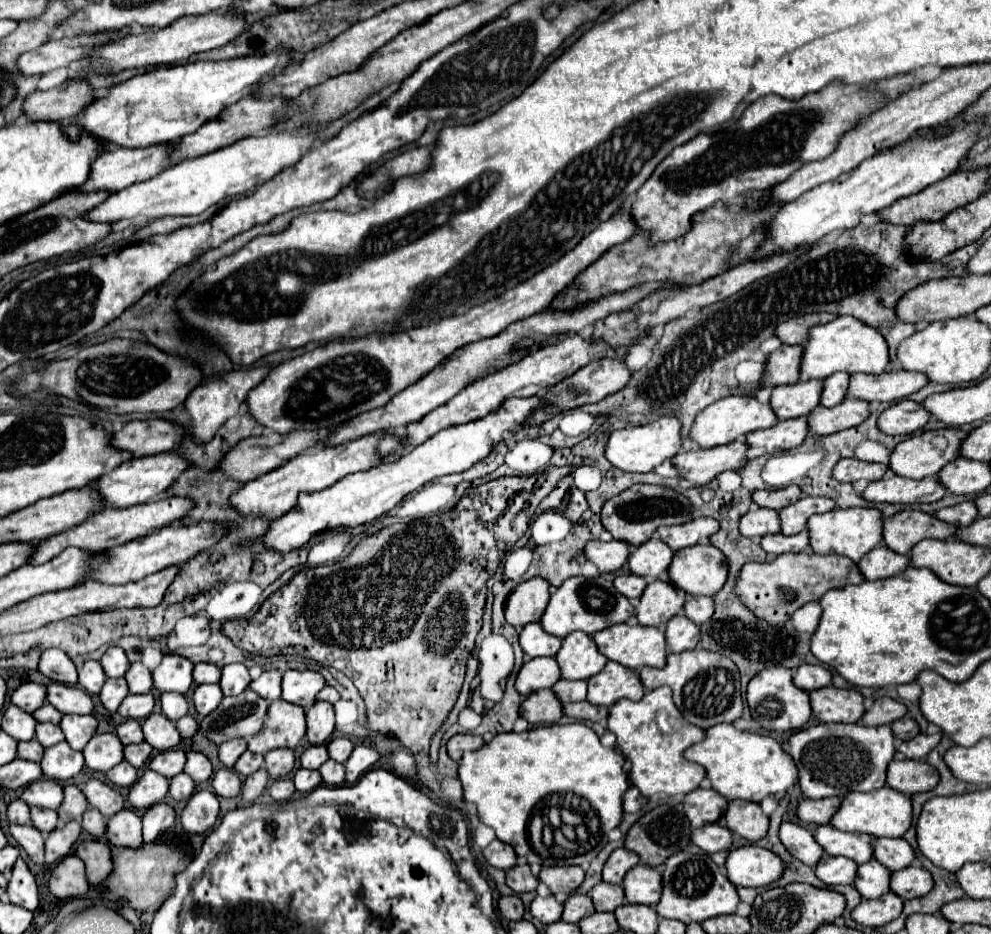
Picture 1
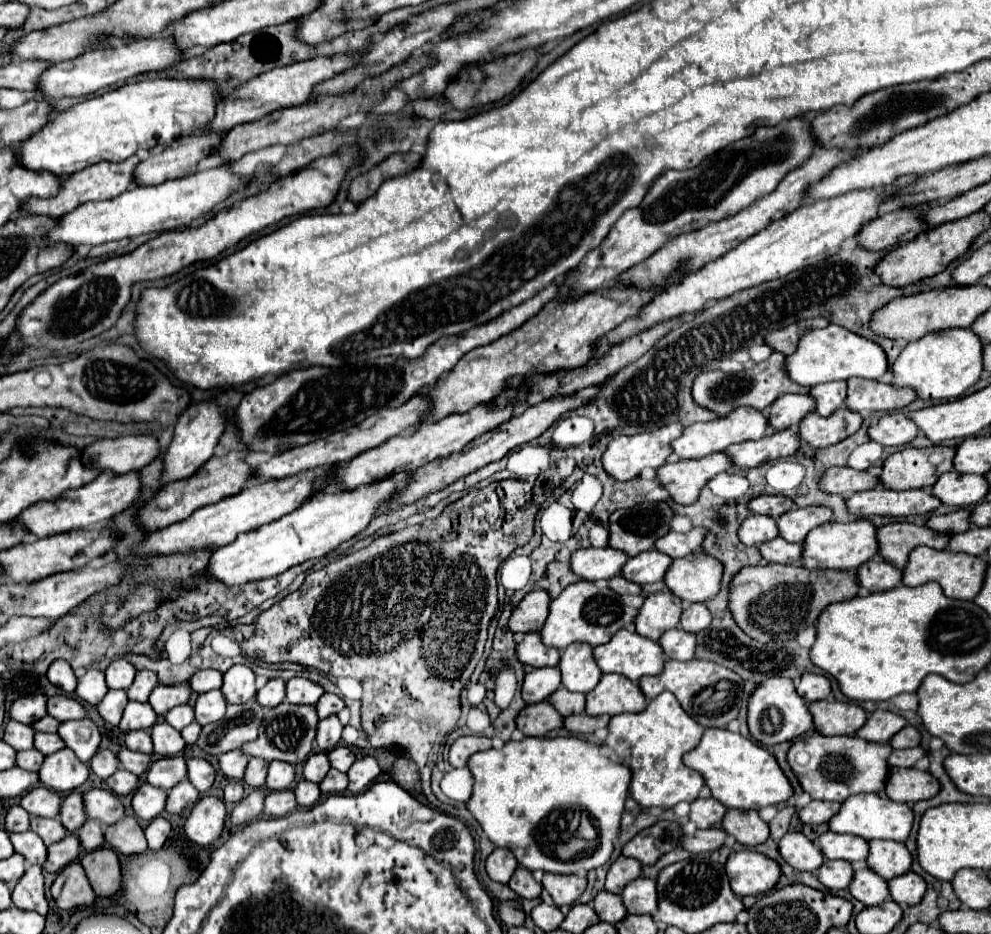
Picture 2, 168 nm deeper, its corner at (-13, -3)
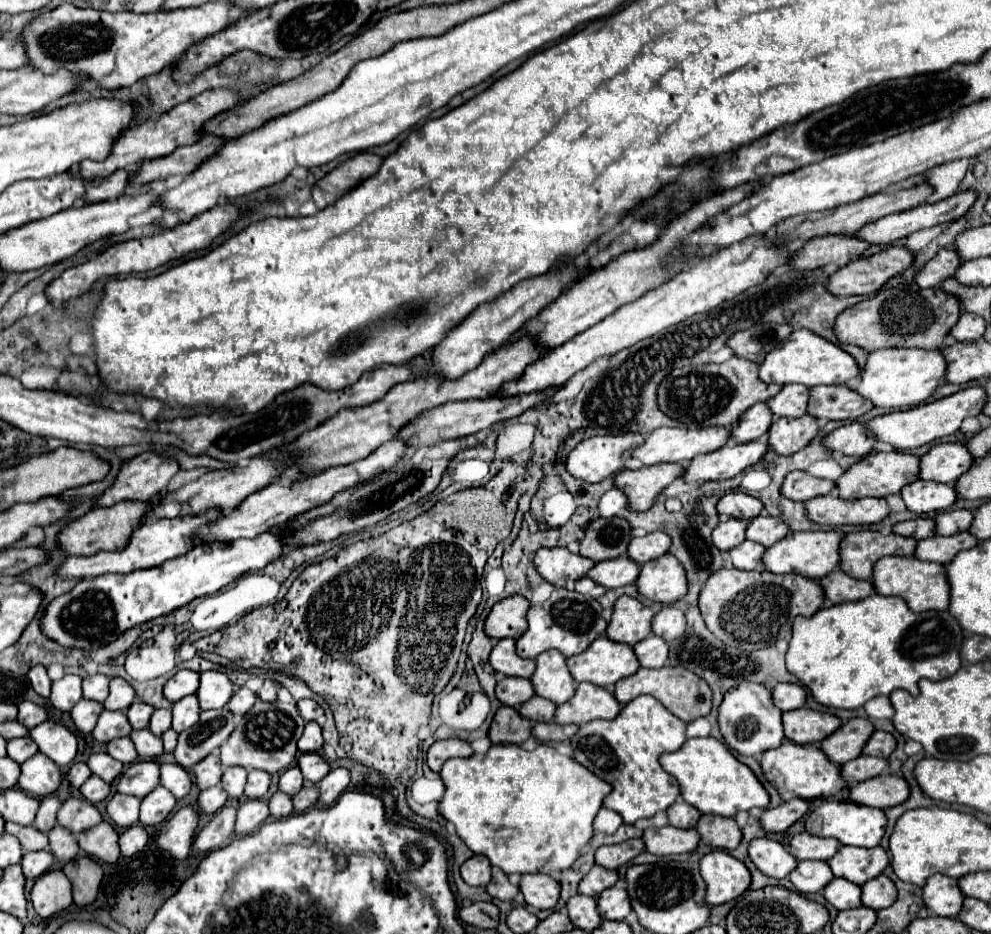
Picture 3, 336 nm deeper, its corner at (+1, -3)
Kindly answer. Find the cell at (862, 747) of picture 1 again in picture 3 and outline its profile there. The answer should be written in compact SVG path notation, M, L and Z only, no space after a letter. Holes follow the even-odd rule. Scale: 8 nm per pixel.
M784 741L780 747L762 753L760 767L764 777L776 787L776 791L784 801L792 797L800 799L832 797L846 787L840 775L840 767L832 765L816 745L796 745L792 741Z

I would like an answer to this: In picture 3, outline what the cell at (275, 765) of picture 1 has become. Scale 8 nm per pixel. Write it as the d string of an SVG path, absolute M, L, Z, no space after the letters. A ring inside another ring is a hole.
M258 769L248 771L248 781L246 781L246 789L244 789L244 795L248 799L262 799L266 795L268 787L270 787L270 775L268 773L258 771Z

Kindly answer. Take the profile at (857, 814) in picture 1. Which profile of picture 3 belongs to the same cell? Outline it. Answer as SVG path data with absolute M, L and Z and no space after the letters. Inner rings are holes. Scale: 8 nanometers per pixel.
M824 801L816 807L804 821L806 831L816 837L834 837L840 845L856 845L856 847L876 847L886 831L884 811L874 807L856 805L852 801Z

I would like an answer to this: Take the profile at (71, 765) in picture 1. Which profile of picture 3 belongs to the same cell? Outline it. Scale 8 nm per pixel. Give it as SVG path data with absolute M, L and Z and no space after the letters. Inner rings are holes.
M36 753L28 761L24 761L20 765L20 771L22 773L18 779L18 787L34 797L46 797L54 793L62 781L60 769L44 753Z

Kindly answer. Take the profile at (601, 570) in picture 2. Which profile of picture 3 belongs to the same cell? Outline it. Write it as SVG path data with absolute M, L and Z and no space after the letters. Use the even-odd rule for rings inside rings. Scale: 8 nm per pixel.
M538 549L534 565L540 573L540 577L544 577L544 581L552 583L554 587L564 587L566 581L570 579L580 579L584 577L594 563L578 553L570 553L568 549Z

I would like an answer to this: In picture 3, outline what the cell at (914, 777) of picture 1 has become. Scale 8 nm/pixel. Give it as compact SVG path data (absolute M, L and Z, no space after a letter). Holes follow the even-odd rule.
M880 775L850 789L850 801L858 805L868 805L876 809L888 809L904 803L910 795L908 783L904 777Z

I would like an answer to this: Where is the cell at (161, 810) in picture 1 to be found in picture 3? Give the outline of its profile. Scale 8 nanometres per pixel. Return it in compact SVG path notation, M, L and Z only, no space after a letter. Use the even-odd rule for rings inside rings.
M140 825L128 827L118 839L118 847L124 857L132 857L132 855L140 853L146 847L146 843L148 843L148 835L146 835L144 827L140 827Z

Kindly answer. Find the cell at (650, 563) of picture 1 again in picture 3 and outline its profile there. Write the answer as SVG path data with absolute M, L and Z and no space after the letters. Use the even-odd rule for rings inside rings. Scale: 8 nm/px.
M618 557L612 561L596 563L588 571L588 577L598 585L604 585L606 589L616 589L628 583L634 583L638 573L640 573L640 567L636 563L632 563L628 557Z

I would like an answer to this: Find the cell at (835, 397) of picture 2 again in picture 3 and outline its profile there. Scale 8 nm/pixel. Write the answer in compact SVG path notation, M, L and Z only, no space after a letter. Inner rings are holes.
M784 385L780 393L766 401L774 419L780 417L802 417L806 413L808 387L804 385Z

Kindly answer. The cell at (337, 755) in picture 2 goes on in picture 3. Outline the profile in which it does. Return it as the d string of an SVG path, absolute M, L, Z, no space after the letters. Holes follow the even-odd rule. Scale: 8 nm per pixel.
M302 753L298 759L298 767L300 767L304 779L308 779L312 783L318 783L330 771L328 761L318 753Z

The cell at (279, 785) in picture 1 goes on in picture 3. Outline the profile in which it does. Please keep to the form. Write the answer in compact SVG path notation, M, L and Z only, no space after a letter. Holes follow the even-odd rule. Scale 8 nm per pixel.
M244 801L236 813L234 835L248 835L254 833L266 819L270 817L268 805L264 801Z

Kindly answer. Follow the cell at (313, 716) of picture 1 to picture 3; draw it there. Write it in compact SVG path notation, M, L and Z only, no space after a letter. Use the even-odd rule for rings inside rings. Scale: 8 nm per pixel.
M316 721L306 723L304 735L302 735L300 741L298 741L298 749L300 749L302 753L316 753L316 751L322 749L322 743L324 743L324 739L322 739L322 729L320 729L320 725L318 725Z

